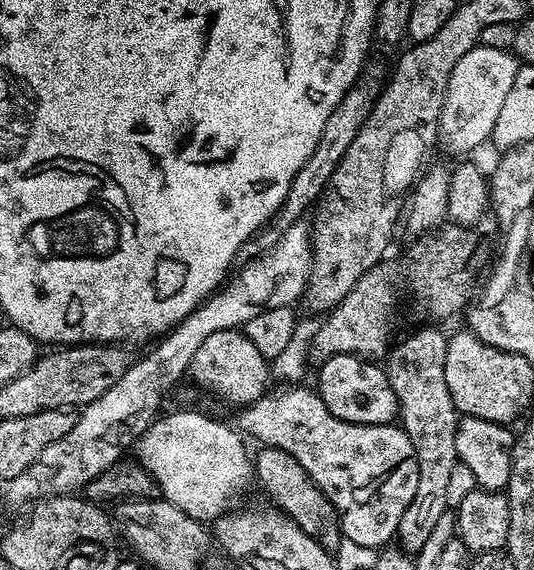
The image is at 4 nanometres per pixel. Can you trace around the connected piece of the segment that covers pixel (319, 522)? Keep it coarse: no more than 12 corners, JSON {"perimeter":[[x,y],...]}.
{"perimeter":[[291,453],[253,457],[270,504],[328,552],[343,538],[335,508]]}

